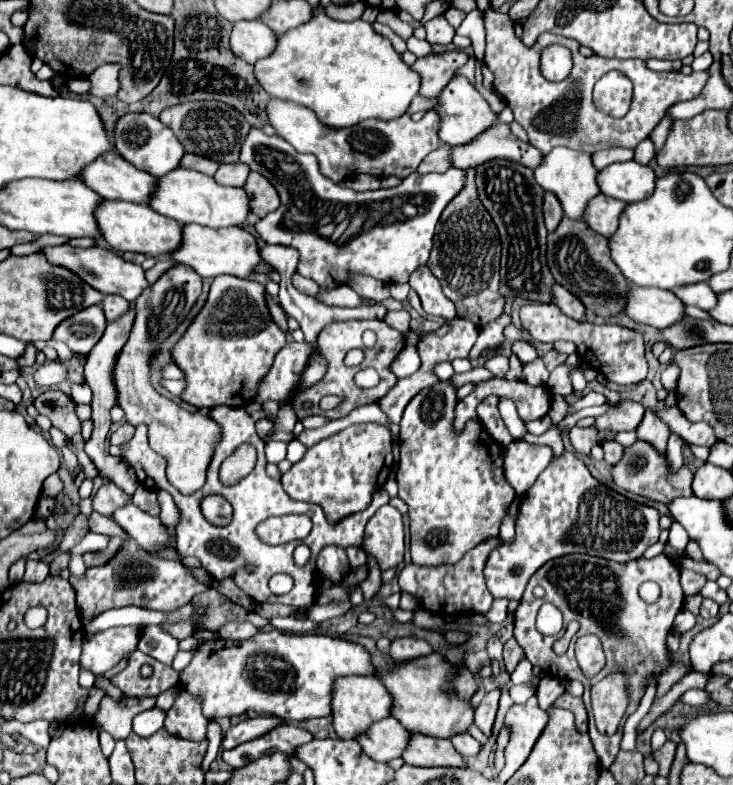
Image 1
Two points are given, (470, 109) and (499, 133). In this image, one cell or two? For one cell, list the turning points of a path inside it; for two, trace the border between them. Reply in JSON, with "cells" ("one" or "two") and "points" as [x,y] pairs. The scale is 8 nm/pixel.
{"cells":"two","points":[[451,147],[467,144],[470,140],[473,140],[476,136],[482,134],[484,130],[490,128],[491,125],[494,125],[499,120]]}

